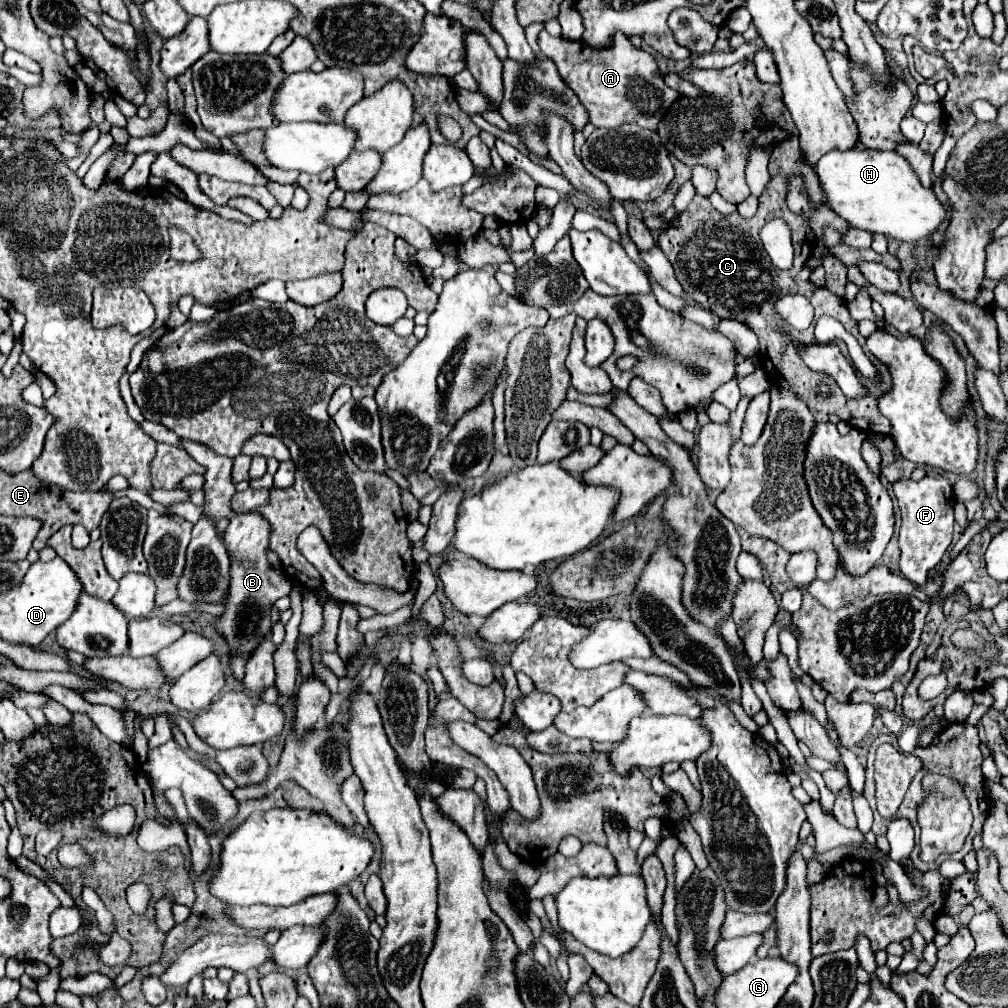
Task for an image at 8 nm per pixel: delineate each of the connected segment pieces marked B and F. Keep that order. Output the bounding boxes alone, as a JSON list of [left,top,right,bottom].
[[218,512,292,680],[894,478,954,584]]

